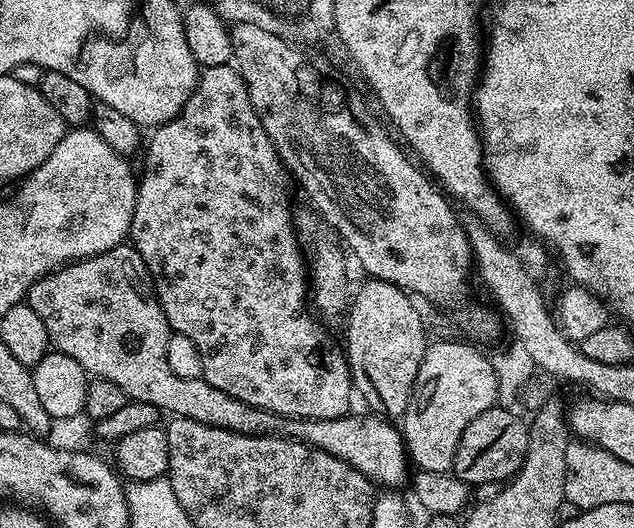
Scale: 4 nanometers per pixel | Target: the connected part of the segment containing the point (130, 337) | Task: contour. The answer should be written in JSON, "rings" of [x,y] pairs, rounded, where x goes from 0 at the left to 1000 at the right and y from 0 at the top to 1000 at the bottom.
{"rings":[[[196,462],[181,466],[172,477],[159,477],[145,489],[131,489],[125,496],[115,496],[110,504],[98,504],[96,509],[73,519],[65,530],[58,530],[49,542],[39,566],[41,578],[52,583],[52,591],[58,591],[58,598],[65,598],[65,606],[71,612],[71,629],[77,629],[77,644],[80,655],[88,665],[103,674],[115,674],[115,682],[121,682],[121,689],[128,689],[128,697],[136,701],[144,716],[164,716],[178,727],[185,727],[185,735],[191,735],[191,742],[197,742],[202,756],[210,761],[227,761],[229,765],[241,765],[259,786],[274,788],[279,792],[297,792],[298,795],[311,795],[317,803],[330,803],[341,807],[350,814],[375,814],[379,818],[407,818],[416,826],[445,826],[450,830],[464,830],[467,837],[483,837],[487,845],[497,845],[503,852],[516,852],[525,864],[532,864],[538,871],[544,871],[557,886],[563,886],[563,894],[569,894],[574,902],[585,907],[587,915],[603,919],[610,924],[626,924],[644,911],[645,890],[642,898],[642,883],[645,884],[645,867],[640,858],[640,839],[636,835],[636,824],[631,813],[620,805],[612,794],[596,788],[577,788],[579,792],[554,792],[555,788],[543,788],[539,792],[450,792],[445,784],[432,784],[427,777],[413,777],[404,769],[386,765],[380,758],[374,758],[368,750],[361,750],[355,742],[349,742],[349,735],[336,735],[336,727],[330,727],[319,716],[287,716],[279,712],[279,705],[273,705],[273,697],[267,697],[263,688],[263,648],[271,636],[271,623],[263,616],[263,600],[254,583],[251,566],[246,564],[238,532],[238,517],[229,508],[229,500],[222,492],[222,485],[213,473],[211,466]]]}

